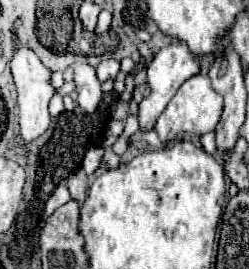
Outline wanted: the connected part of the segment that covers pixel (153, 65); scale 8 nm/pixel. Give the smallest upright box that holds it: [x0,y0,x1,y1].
[138,42,200,132]

